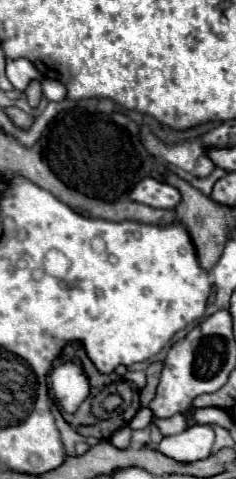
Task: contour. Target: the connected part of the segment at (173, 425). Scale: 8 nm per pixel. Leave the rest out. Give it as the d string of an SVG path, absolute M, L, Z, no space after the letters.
M177 414L177 416L171 416L171 418L163 418L163 420L153 418L153 422L159 426L159 430L161 430L165 436L179 434L179 432L185 430L185 416L183 416L183 414Z

